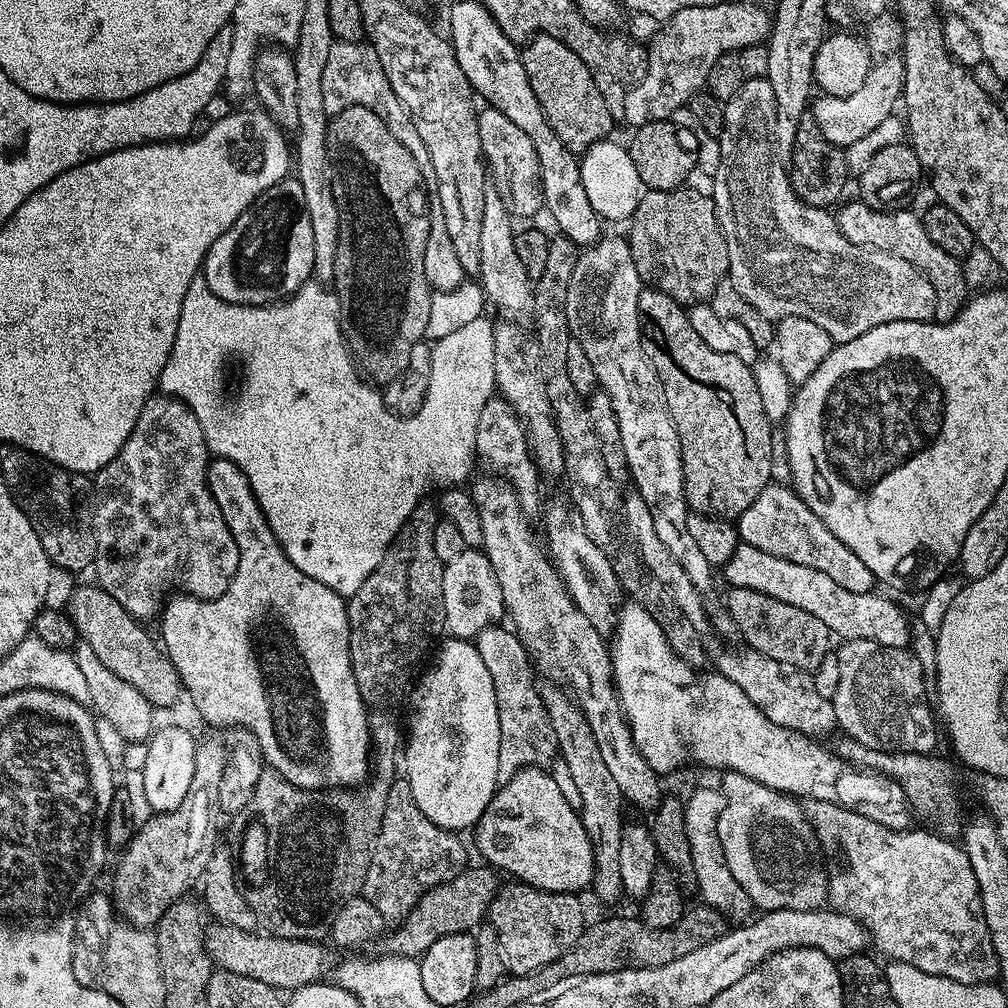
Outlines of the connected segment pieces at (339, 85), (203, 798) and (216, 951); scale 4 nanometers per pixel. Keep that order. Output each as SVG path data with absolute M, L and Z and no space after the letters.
M336 40L330 46L330 58L326 61L326 70L322 73L322 99L329 114L335 114L346 110L352 104L366 106L366 110L374 110L382 122L410 150L410 154L415 160L427 161L426 145L418 135L418 130L414 126L411 114L404 109L398 94L390 86L386 78L386 70L382 70L382 62L378 62L378 54L372 49L371 43L346 42Z
M203 740L194 754L194 778L182 806L172 812L153 815L144 829L133 835L131 844L123 849L124 857L116 868L116 881L110 887L114 908L125 921L138 928L151 929L166 914L172 903L187 897L192 887L201 883L206 866L214 854L216 816L218 817L218 786L228 765L225 741Z
M212 922L205 927L204 945L208 957L217 969L242 974L269 984L277 990L293 990L316 981L323 981L329 975L333 949L327 943L315 940L291 940L253 930L247 932L229 924Z

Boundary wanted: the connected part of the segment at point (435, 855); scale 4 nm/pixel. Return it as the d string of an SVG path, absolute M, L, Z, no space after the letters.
M398 778L386 794L386 810L378 830L376 845L370 858L370 870L364 879L364 899L382 914L386 922L399 922L434 886L453 880L469 863L461 837L454 832L434 826L413 802L410 782Z

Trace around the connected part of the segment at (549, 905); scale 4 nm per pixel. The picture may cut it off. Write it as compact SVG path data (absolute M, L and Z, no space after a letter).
M508 882L499 889L486 917L491 931L498 934L498 946L502 946L502 958L505 969L511 975L521 976L534 970L542 970L542 966L550 966L578 938L586 927L584 908L580 905L581 897L571 892L543 892L530 884Z

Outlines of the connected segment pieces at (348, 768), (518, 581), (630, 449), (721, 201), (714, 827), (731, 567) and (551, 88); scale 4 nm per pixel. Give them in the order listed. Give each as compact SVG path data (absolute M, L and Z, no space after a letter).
M219 458L209 459L208 462L208 489L214 494L214 502L218 502L218 510L222 510L222 518L234 534L234 542L240 547L238 558L238 570L226 586L226 590L218 598L213 600L200 600L197 596L176 594L176 596L163 605L160 620L160 636L162 647L171 658L172 664L178 670L186 696L192 699L196 712L208 724L216 728L231 730L248 728L258 738L258 746L264 755L267 767L273 768L286 782L290 782L296 788L311 788L313 790L327 790L329 788L355 788L367 781L370 776L370 753L372 750L372 735L368 729L368 712L362 702L362 694L358 690L358 682L354 678L352 659L348 649L348 606L345 597L339 596L330 586L310 578L284 553L283 548L276 542L276 536L270 530L266 518L261 514L255 494L250 490L250 482L238 466L229 460Z
M492 474L487 475L481 480L471 481L473 484L472 488L470 487L470 495L472 501L478 506L478 514L482 522L482 538L484 539L482 550L490 558L490 566L494 566L494 574L498 574L498 586L502 586L502 598L510 620L512 616L511 627L524 641L525 648L533 657L540 656L544 652L548 657L548 668L552 671L554 679L560 680L564 676L565 682L568 683L567 691L574 697L581 714L586 718L594 734L594 742L598 742L598 750L602 753L602 758L606 761L606 767L610 770L610 775L614 777L614 782L618 782L618 790L623 794L625 801L638 808L655 810L662 799L662 791L660 792L662 780L647 764L646 758L636 749L632 741L632 732L620 708L616 687L613 684L612 657L605 637L593 626L590 618L586 618L586 614L578 610L562 578L556 573L555 564L546 555L545 549L535 544L536 536L532 533L523 510L520 509L522 501L512 489L511 484L503 478L497 478Z
M601 235L596 244L587 245L579 253L577 264L570 277L569 290L566 291L566 322L569 323L571 339L586 350L590 363L594 365L596 383L606 394L610 394L610 402L614 406L614 414L618 418L618 430L622 434L622 450L626 450L628 476L635 482L635 492L646 502L650 515L654 518L654 534L670 550L674 562L682 566L686 578L694 582L701 594L707 593L712 584L714 565L706 562L702 550L698 550L698 542L690 534L686 522L690 509L684 497L684 467L682 466L682 446L676 424L672 420L670 410L666 406L666 394L662 390L662 382L644 352L644 341L640 335L640 315L638 314L638 294L642 281L634 266L634 258L630 254L630 246L623 235Z
M763 75L756 76L753 80L752 77L745 79L743 86L738 90L738 94L734 94L734 98L727 100L723 108L724 125L721 126L720 132L718 131L720 161L715 176L711 177L710 180L710 184L712 184L710 195L716 207L716 217L720 223L720 229L726 238L727 279L730 284L732 280L733 286L736 287L735 295L754 310L771 314L776 318L797 316L798 318L806 318L810 322L818 322L818 326L822 326L822 330L826 330L826 334L830 334L830 338L836 344L850 342L854 338L866 334L866 330L870 330L874 326L882 326L886 322L931 321L936 315L936 295L934 294L934 286L930 286L928 277L923 276L910 262L906 262L906 258L898 258L889 252L878 252L870 248L854 246L854 242L850 242L841 234L840 227L836 225L836 217L831 211L823 208L811 208L810 205L804 204L797 198L796 192L792 188L791 179L786 175L785 161L776 155L776 140L772 136L774 114L776 113L774 110L774 90L768 79Z
M715 787L700 788L692 797L687 797L684 806L686 838L690 838L690 854L694 854L696 892L704 899L701 901L729 921L740 922L747 917L744 915L748 911L753 911L754 905L746 890L738 886L738 878L730 874L730 866L726 866L726 858L722 854L722 846L718 838L718 818L723 805L724 797Z
M737 543L736 552L722 565L722 572L733 588L758 590L758 594L770 594L770 598L778 598L778 602L790 602L790 606L798 606L798 610L806 610L806 614L814 614L818 622L826 625L833 637L840 636L841 641L869 640L891 648L908 648L910 644L910 620L892 600L884 596L876 596L875 591L866 594L854 594L854 590L842 590L834 578L822 574L822 570L810 570L810 566L798 566L798 562L786 562L786 558L778 558L774 554L766 554L766 550L758 550L758 546Z
M537 34L523 45L520 53L522 66L526 68L526 78L530 80L530 87L534 90L534 98L544 111L546 122L550 122L550 130L556 132L558 138L571 152L583 154L588 148L602 140L607 140L613 134L612 123L614 117L608 109L608 103L604 101L604 95L594 86L594 78L570 50L558 38Z

